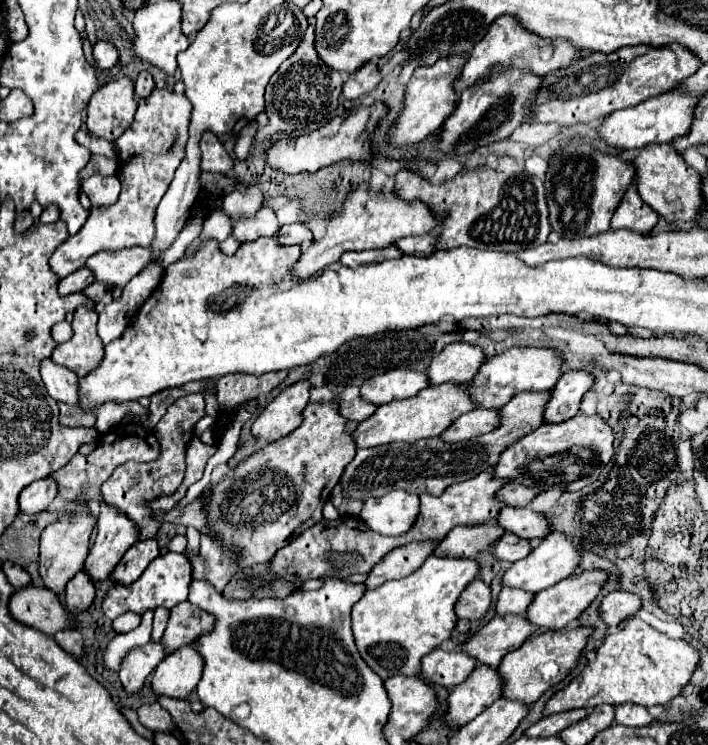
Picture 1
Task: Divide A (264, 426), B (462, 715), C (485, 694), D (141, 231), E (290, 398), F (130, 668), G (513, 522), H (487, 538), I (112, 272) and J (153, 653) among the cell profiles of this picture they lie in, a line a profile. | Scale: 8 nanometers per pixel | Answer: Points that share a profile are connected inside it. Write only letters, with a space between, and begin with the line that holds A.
A E
B C
D
F J
G
H
I

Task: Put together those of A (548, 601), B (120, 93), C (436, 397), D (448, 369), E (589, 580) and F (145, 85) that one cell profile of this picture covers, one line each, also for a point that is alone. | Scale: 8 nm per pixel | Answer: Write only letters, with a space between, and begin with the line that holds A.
A E
B
C
D
F

